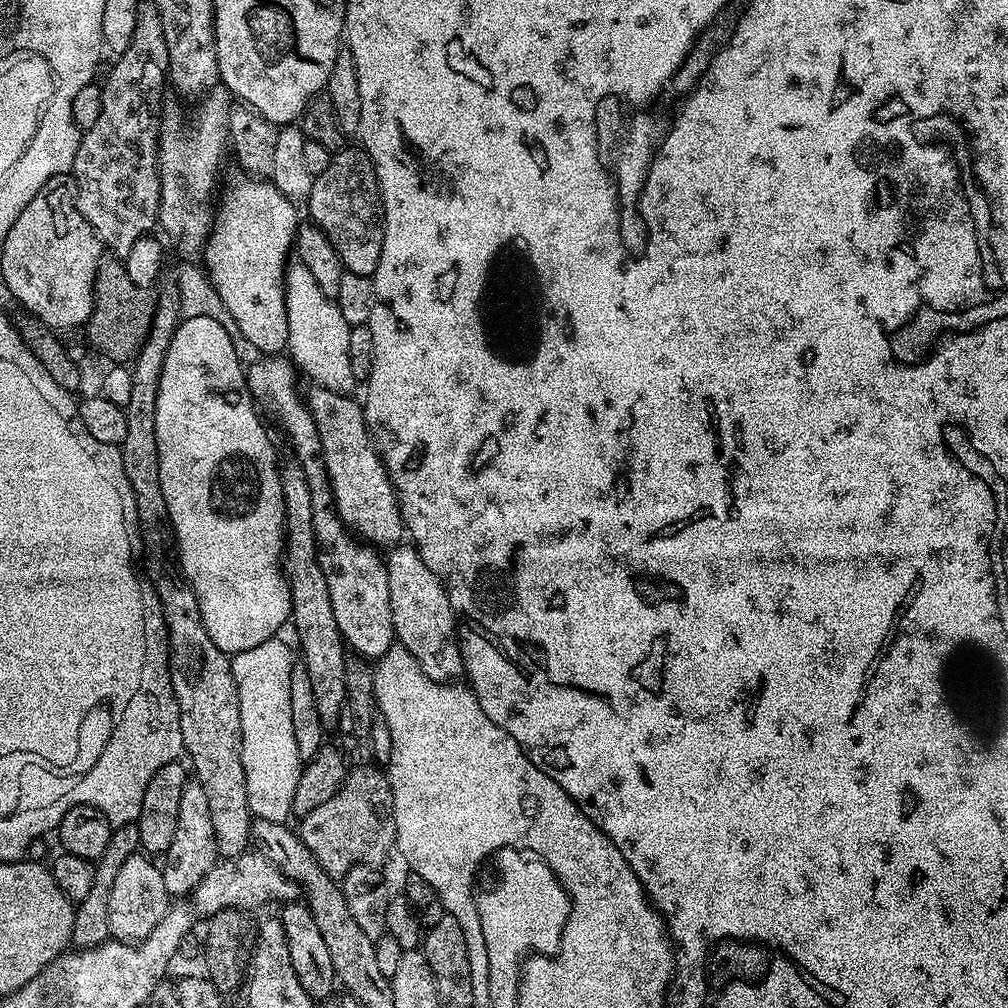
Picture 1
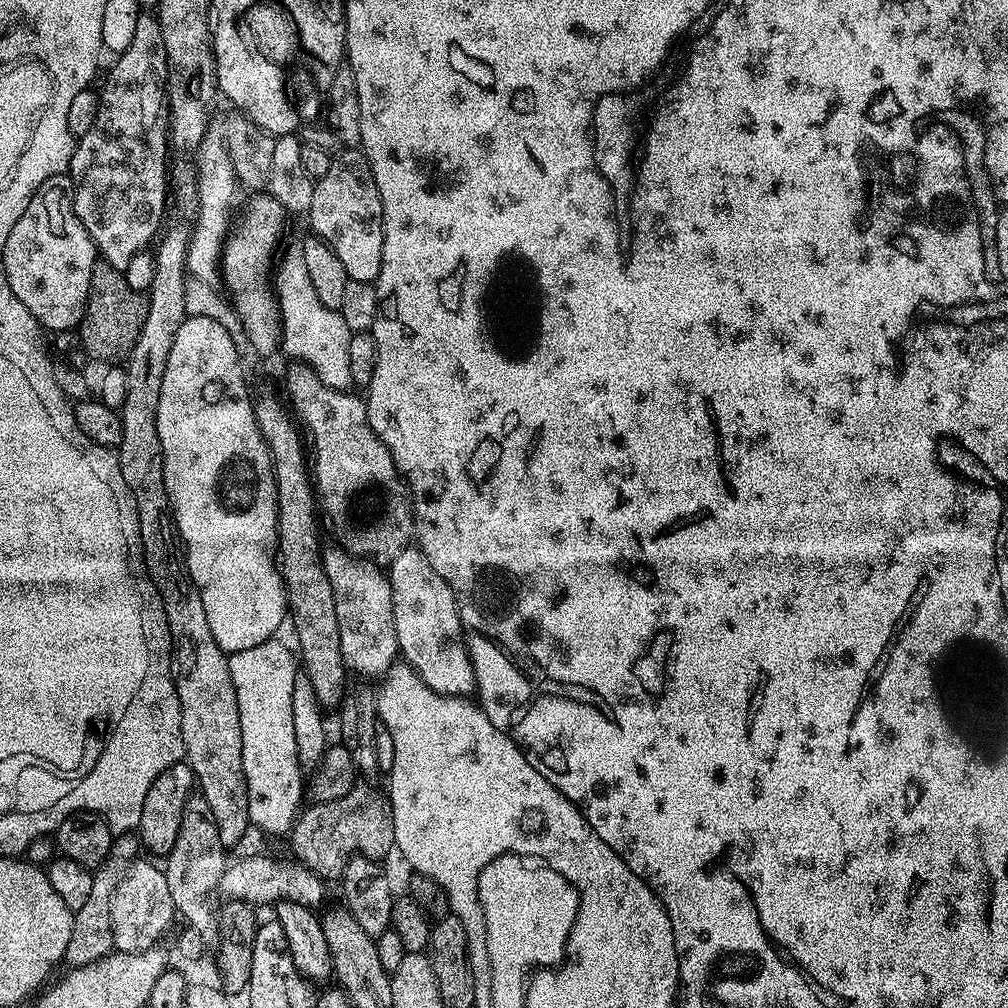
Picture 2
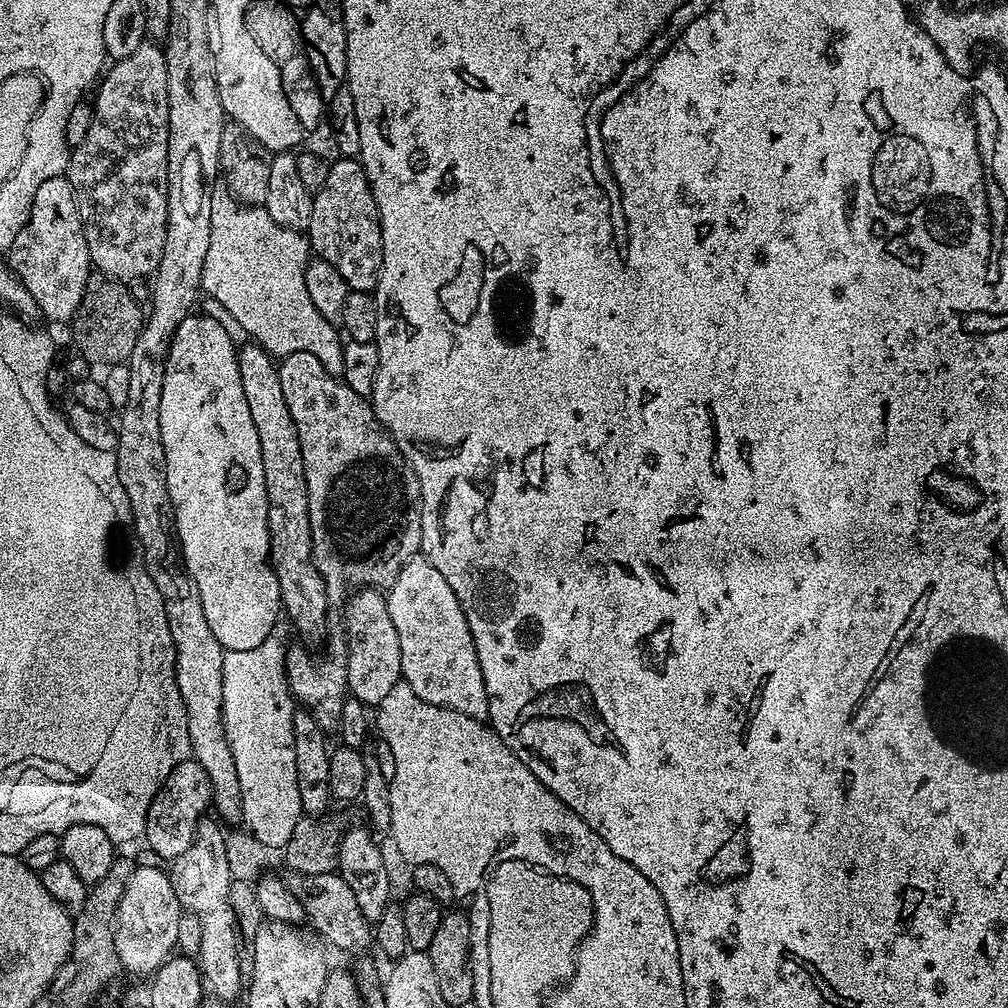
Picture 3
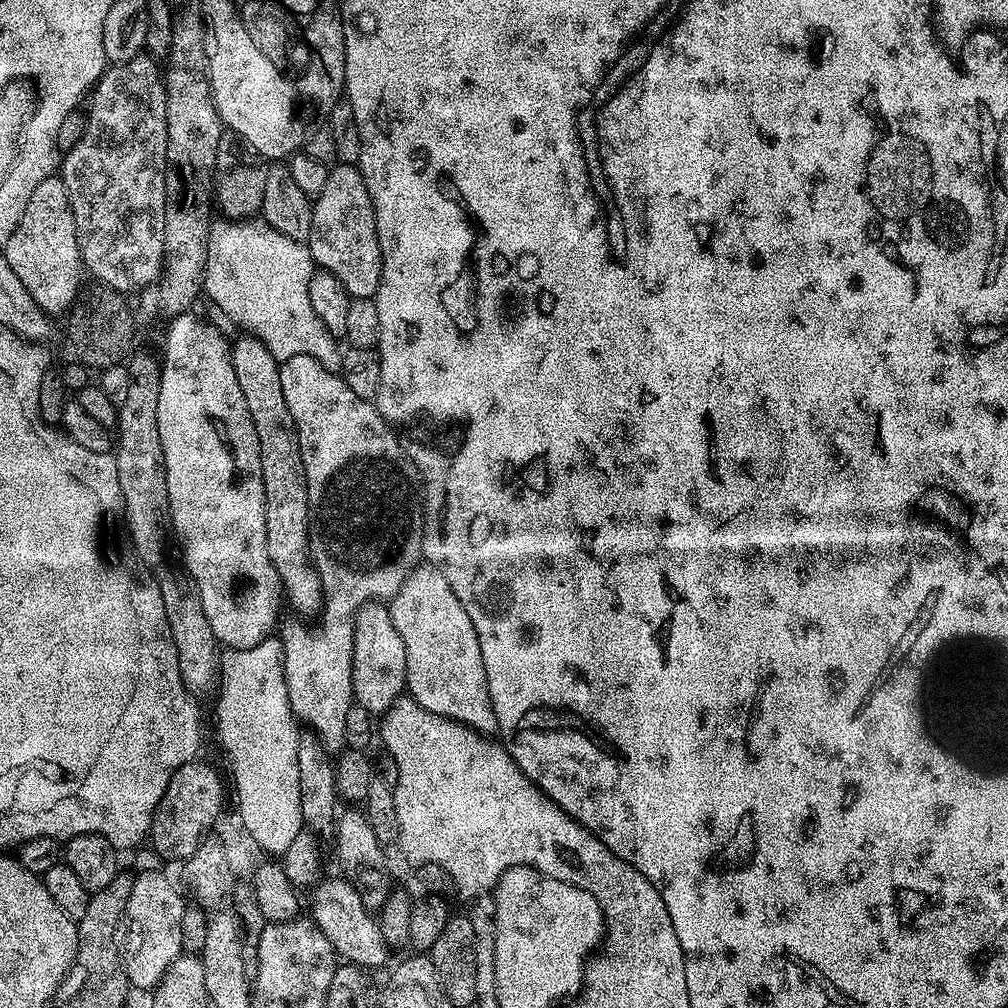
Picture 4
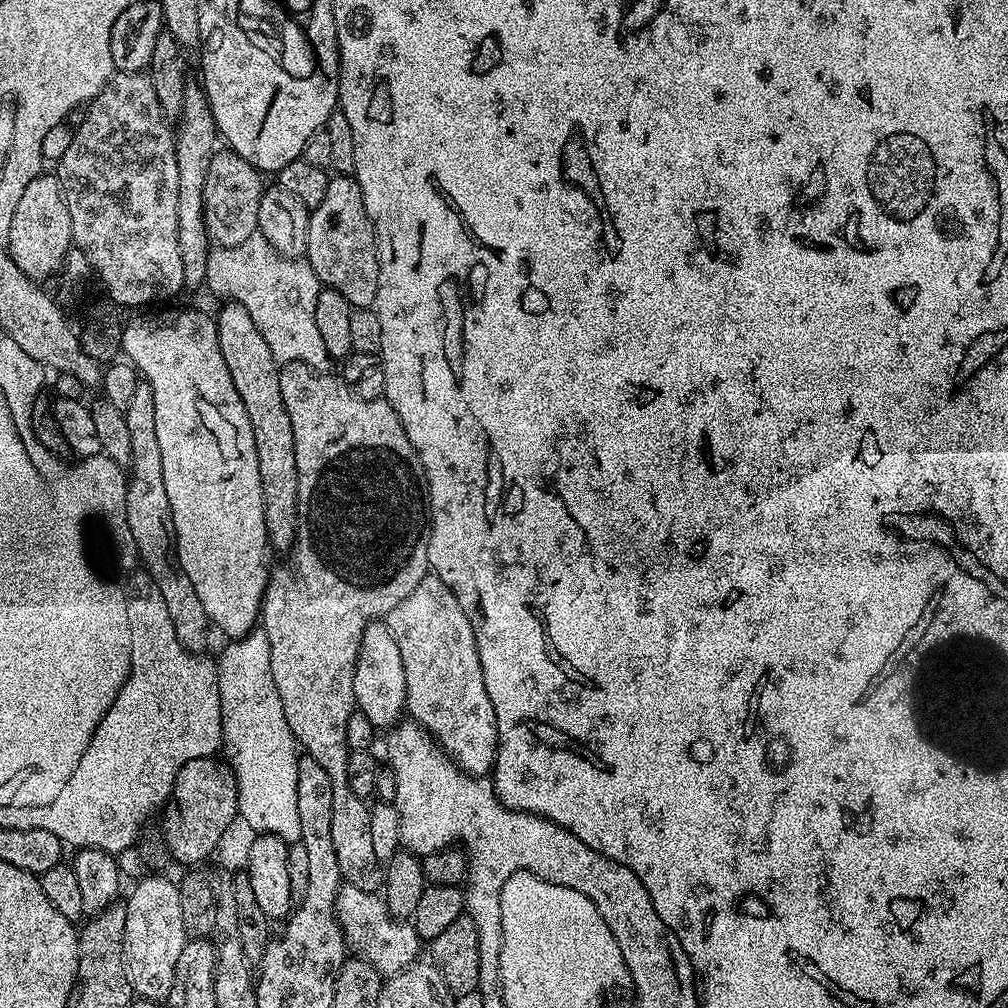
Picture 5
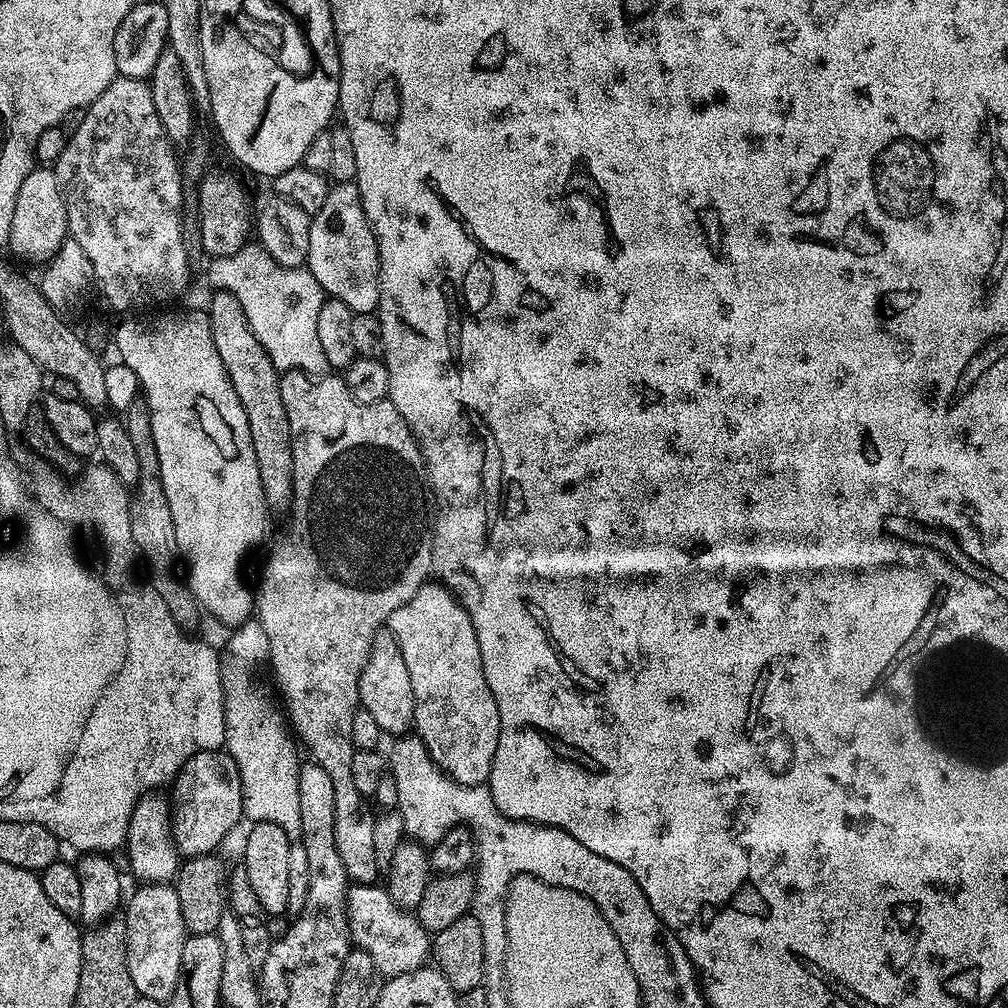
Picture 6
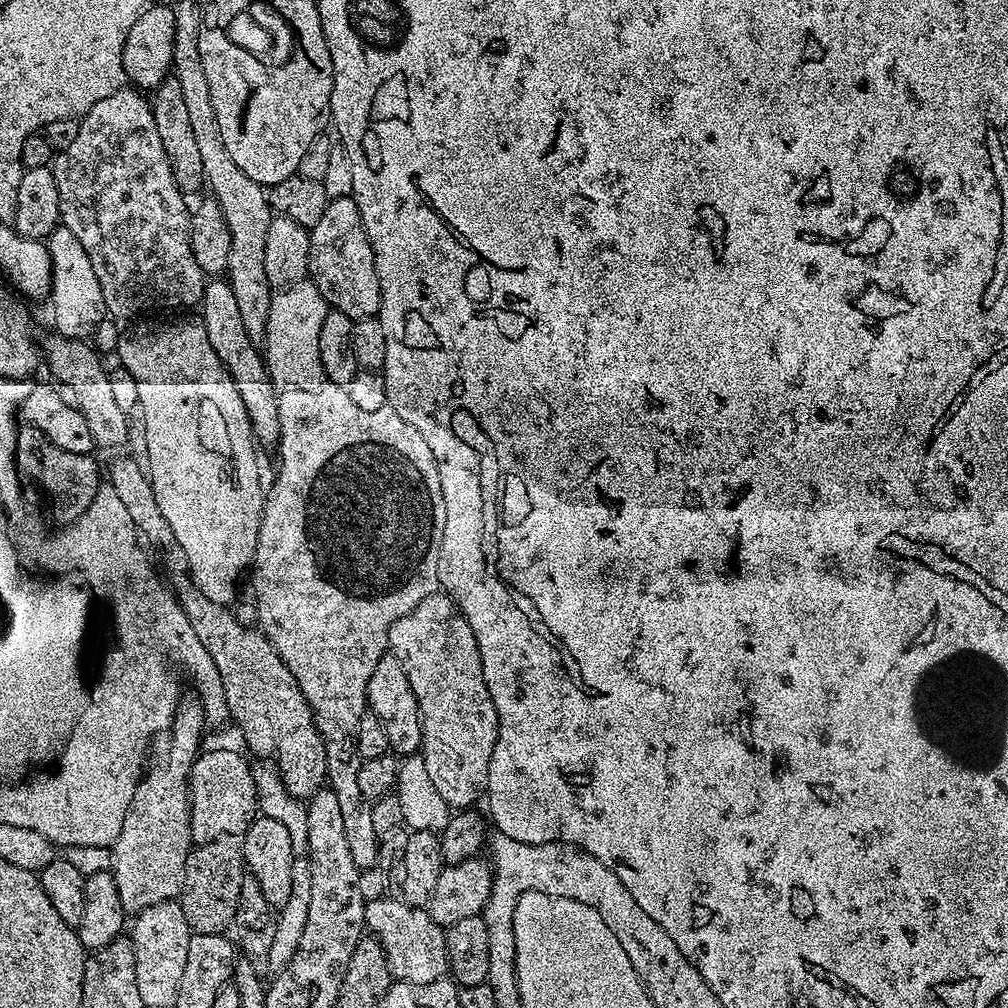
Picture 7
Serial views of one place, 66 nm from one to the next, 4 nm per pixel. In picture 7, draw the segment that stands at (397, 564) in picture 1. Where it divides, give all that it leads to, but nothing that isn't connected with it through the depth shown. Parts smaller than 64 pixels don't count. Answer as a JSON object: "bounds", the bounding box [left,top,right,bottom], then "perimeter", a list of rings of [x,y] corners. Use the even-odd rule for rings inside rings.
{"bounds":[388,590,498,810],"perimeter":[[[437,590],[426,598],[422,598],[422,602],[418,602],[418,606],[414,606],[414,610],[410,610],[410,614],[398,618],[389,626],[388,647],[391,655],[396,656],[398,662],[402,662],[402,670],[406,670],[406,678],[410,678],[410,690],[414,690],[414,694],[418,698],[418,710],[422,718],[422,742],[420,746],[426,762],[426,774],[430,774],[430,782],[434,782],[434,790],[438,790],[438,794],[442,794],[442,798],[448,803],[449,809],[464,810],[475,805],[472,803],[479,796],[481,799],[482,793],[488,787],[490,758],[494,754],[494,742],[498,738],[498,714],[494,710],[494,698],[490,698],[490,690],[486,690],[486,678],[482,674],[482,658],[478,650],[478,642],[474,638],[474,630],[470,630],[470,622],[466,622],[463,612],[458,610],[458,606],[448,595]]]}

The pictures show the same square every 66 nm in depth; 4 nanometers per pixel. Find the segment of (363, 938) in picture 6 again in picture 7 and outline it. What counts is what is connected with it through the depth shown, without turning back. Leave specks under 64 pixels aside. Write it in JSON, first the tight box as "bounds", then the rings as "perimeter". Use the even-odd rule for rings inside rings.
{"bounds":[364,898,448,984],"perimeter":[[[399,898],[369,899],[364,905],[364,923],[367,931],[380,944],[388,970],[396,980],[425,984],[445,979],[448,972],[445,929],[430,918],[427,910],[405,904]]]}

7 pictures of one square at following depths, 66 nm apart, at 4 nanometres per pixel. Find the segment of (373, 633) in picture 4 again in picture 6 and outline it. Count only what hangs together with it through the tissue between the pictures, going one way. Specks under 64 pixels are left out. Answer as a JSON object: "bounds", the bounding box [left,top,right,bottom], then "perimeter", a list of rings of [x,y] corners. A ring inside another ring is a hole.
{"bounds":[358,630,416,738],"perimeter":[[[381,630],[376,633],[368,661],[362,670],[362,678],[358,682],[358,690],[360,707],[369,712],[374,722],[378,722],[385,737],[401,738],[413,731],[416,722],[414,689],[410,686],[410,674],[406,670],[406,661],[402,659],[402,650],[398,650],[398,644],[391,632]]]}

